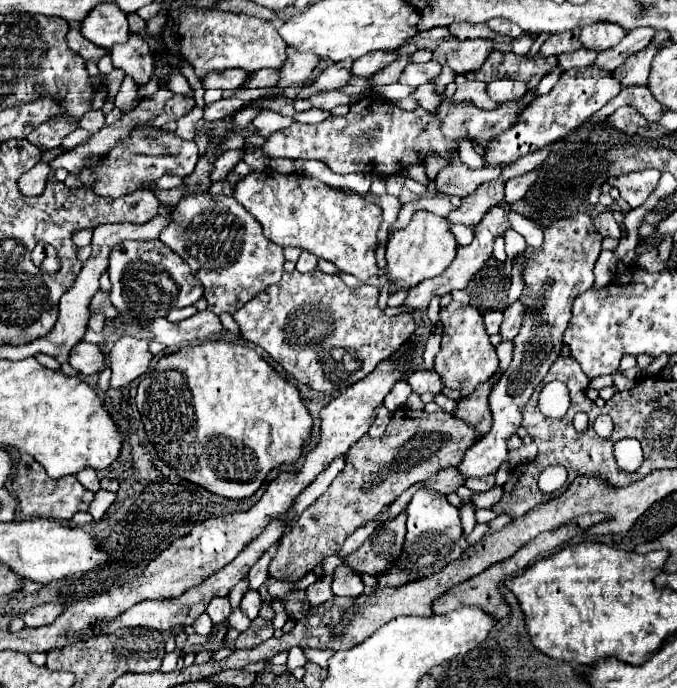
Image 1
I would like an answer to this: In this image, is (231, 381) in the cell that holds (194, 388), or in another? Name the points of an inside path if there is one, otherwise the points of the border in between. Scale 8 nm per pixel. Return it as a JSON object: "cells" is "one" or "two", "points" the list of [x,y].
{"cells":"one","points":[[209,386]]}

